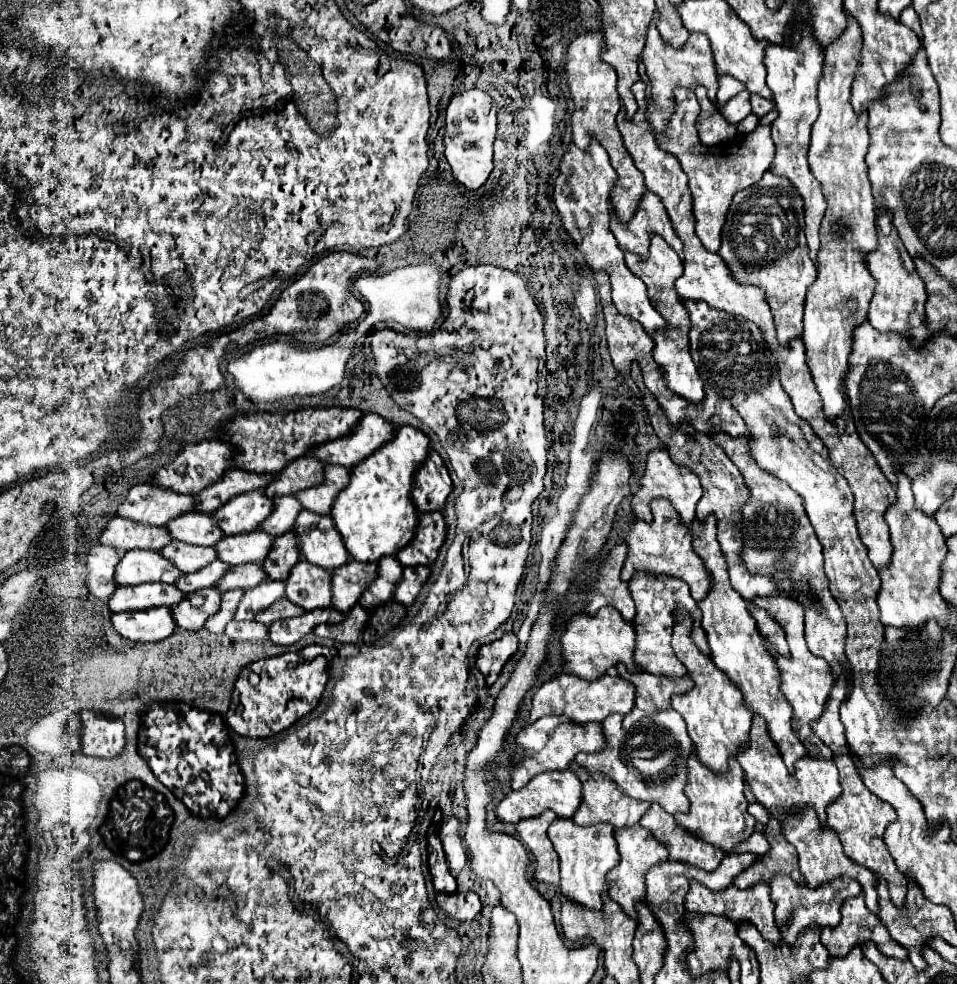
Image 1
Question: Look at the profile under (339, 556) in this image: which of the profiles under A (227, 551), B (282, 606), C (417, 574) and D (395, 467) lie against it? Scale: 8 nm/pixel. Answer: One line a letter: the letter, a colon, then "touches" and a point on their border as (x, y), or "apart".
A: apart
B: apart
C: apart
D: touches (342, 536)

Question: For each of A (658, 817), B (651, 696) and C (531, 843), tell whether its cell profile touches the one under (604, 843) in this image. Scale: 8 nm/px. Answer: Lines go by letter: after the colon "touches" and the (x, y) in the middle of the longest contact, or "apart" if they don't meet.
A: apart
B: apart
C: touches (555, 851)

